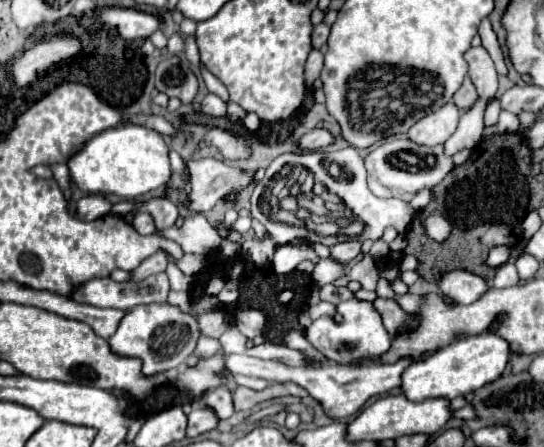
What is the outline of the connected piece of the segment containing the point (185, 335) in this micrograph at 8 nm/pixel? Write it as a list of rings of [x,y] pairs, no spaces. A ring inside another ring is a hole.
[[[139,305],[121,319],[117,333],[109,339],[109,347],[121,357],[141,359],[141,375],[153,377],[185,363],[187,355],[193,353],[197,339],[199,327],[191,315],[185,315],[171,305]]]

